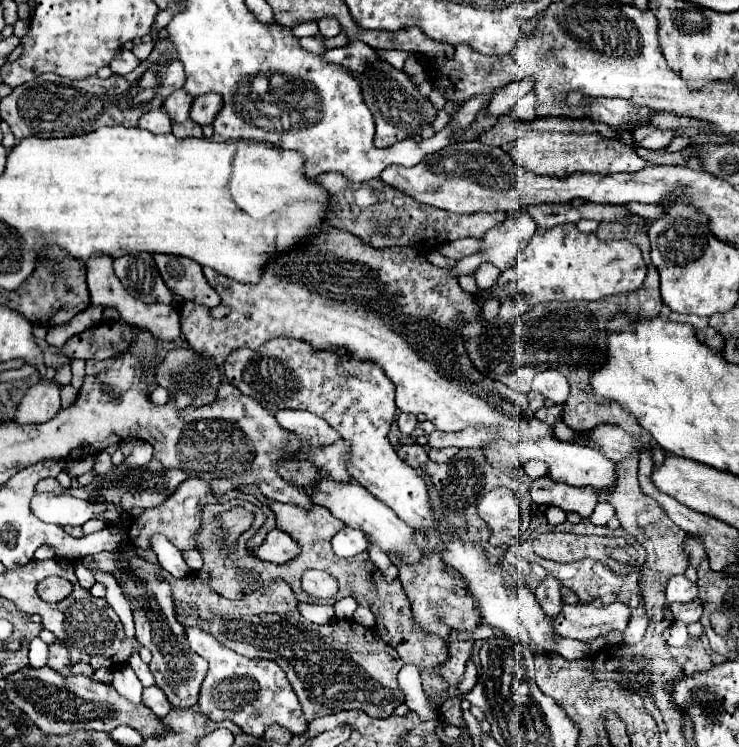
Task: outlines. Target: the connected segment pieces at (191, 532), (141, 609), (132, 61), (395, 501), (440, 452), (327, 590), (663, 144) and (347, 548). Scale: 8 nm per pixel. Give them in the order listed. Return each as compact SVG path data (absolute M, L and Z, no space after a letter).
M189 478L189 482L181 484L181 486L175 490L175 494L173 494L171 498L167 498L167 500L165 500L161 506L157 506L155 510L143 510L143 514L141 514L139 518L135 518L135 522L133 522L131 530L129 530L129 538L131 538L131 542L133 542L135 546L139 546L139 548L151 548L149 538L151 538L153 534L163 534L163 536L165 536L171 544L175 544L179 550L191 550L191 548L195 548L195 536L197 536L197 532L201 530L201 510L203 510L203 506L206 504L223 503L235 498L247 500L255 504L267 517L266 523L268 524L268 528L263 524L261 530L247 542L247 548L253 550L253 548L257 548L259 544L263 544L265 534L267 534L265 530L269 532L276 528L276 518L271 509L254 496L243 494L238 490L232 490L221 496L221 498L217 498L215 494L211 494L209 484L203 482L203 480L197 480L197 478Z
M125 546L123 550L119 550L119 552L123 552L123 554L127 554L129 556L129 562L131 562L131 578L127 580L121 580L119 584L121 584L121 588L123 588L123 594L129 598L129 602L131 602L131 610L133 610L133 618L135 618L135 630L137 630L137 640L145 646L145 648L149 648L151 650L151 654L153 654L153 660L151 660L151 672L153 672L153 676L155 676L155 686L159 686L161 690L163 690L163 694L167 696L167 700L171 702L171 706L173 708L193 708L195 704L197 704L197 698L199 698L199 688L201 688L201 682L203 682L203 678L205 678L205 674L207 674L207 660L203 660L199 654L195 654L191 648L189 648L189 642L187 642L187 636L185 636L185 628L175 620L175 612L173 612L173 604L171 604L171 586L167 586L167 582L163 582L163 580L157 580L155 578L155 574L159 574L159 570L161 570L161 566L159 564L149 564L149 562L145 562L145 560L141 560L141 558L137 558L137 556L133 556L131 554L131 548L129 546Z
M121 48L121 50L115 52L115 56L111 60L111 70L113 70L113 74L129 74L139 64L141 64L141 60L133 52Z
M281 336L281 338L273 338L273 340L265 342L257 350L239 348L239 350L231 352L227 362L223 364L223 370L225 370L225 378L229 384L239 388L241 394L257 400L265 410L271 410L271 414L275 414L281 408L309 410L309 412L321 416L323 420L327 420L343 436L343 440L347 440L351 446L351 456L347 462L347 472L351 474L351 478L357 480L361 486L365 486L377 500L385 502L413 530L435 528L437 520L429 506L425 480L397 456L395 448L389 442L389 428L393 424L395 410L397 410L395 386L375 362L351 358L351 354L347 354L347 350L337 350L337 348L315 350L307 342Z
M457 447L437 448L437 450L429 450L429 458L437 464L450 461L459 452Z
M309 570L313 576L303 576L303 588L309 596L315 596L319 599L329 599L338 592L338 582L327 572L319 570Z
M637 128L633 132L633 138L637 142L637 146L643 146L643 148L651 148L651 150L657 150L657 148L667 148L673 138L675 138L675 130L659 130L659 128Z
M343 528L333 538L333 550L339 556L355 556L359 552L365 552L367 546L369 546L367 536L355 528Z

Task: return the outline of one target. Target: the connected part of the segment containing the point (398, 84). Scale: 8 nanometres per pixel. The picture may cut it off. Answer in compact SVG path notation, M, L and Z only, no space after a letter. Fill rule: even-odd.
M381 60L377 64L369 64L367 72L363 72L357 80L363 88L365 104L369 106L369 110L375 118L375 124L377 124L377 132L375 132L375 140L373 140L375 148L389 148L403 138L417 136L423 130L423 126L433 124L437 110L431 106L431 102L427 98L423 98L419 94L415 84L403 70L397 70L389 62Z

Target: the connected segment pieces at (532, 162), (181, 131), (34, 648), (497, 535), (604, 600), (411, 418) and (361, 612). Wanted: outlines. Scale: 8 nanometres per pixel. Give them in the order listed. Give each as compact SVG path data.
M531 132L525 138L515 142L511 156L517 164L525 166L531 172L537 172L543 176L557 176L557 178L565 178L575 172L595 172L595 174L613 174L615 170L637 172L647 166L647 162L643 158L639 158L633 148L629 148L617 140L607 140L597 134Z
M187 120L187 122L183 122L183 124L173 122L173 134L175 134L177 138L191 138L191 136L201 138L201 136L203 136L201 126L199 126L197 122L193 122L193 120Z
M33 638L29 646L29 666L43 668L49 660L49 646L41 638Z
M496 487L478 504L478 514L492 531L489 542L499 546L520 536L517 498L505 487Z
M583 558L583 560L577 560L577 562L565 564L565 566L557 564L557 562L551 562L551 560L541 560L541 566L551 576L555 576L563 586L571 588L579 596L579 602L583 602L583 604L589 604L589 602L595 602L595 600L599 600L603 606L613 604L613 602L627 602L627 606L631 606L631 618L633 620L631 620L631 626L627 628L625 642L627 644L637 644L637 642L643 640L649 618L645 614L643 598L641 598L641 592L639 592L639 586L637 586L639 572L631 572L631 576L617 576L605 564L601 564L597 560L591 560L591 558Z
M399 414L397 424L399 424L401 434L403 436L409 436L411 434L411 428L415 428L415 426L411 426L411 424L415 424L415 414Z
M359 606L359 608L353 612L353 620L359 622L359 624L363 624L363 626L367 626L367 628L373 628L373 626L375 626L375 616L373 616L373 612L371 612L369 608L363 608L363 606Z

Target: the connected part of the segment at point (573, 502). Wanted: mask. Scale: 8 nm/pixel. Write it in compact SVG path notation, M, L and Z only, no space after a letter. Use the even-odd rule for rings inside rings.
M547 476L533 480L531 498L541 506L557 506L565 512L577 512L583 518L589 518L597 504L597 494L589 486L563 486L559 482L551 482Z

